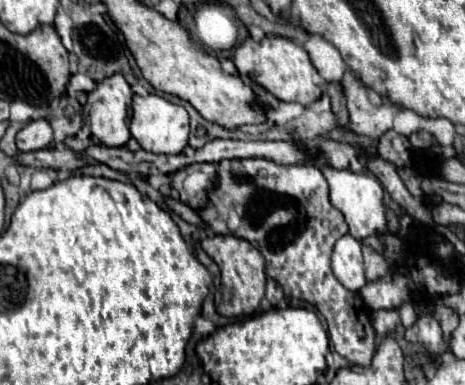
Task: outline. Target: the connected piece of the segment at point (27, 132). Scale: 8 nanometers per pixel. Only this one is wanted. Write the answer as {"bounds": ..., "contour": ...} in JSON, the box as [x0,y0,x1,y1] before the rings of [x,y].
{"bounds":[16,120,52,152],"contour":[[[32,120],[16,134],[16,146],[20,152],[34,152],[48,148],[52,142],[52,126],[46,120]]]}

